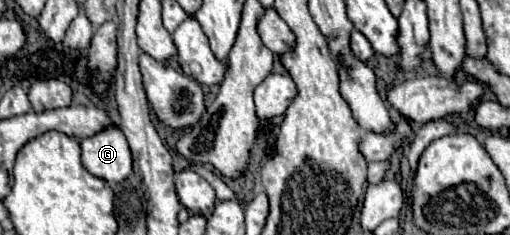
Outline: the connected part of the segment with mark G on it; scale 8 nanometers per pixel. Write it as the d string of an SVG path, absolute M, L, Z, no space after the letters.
M118 126L80 142L84 168L108 184L118 184L132 174L132 156L126 136Z

